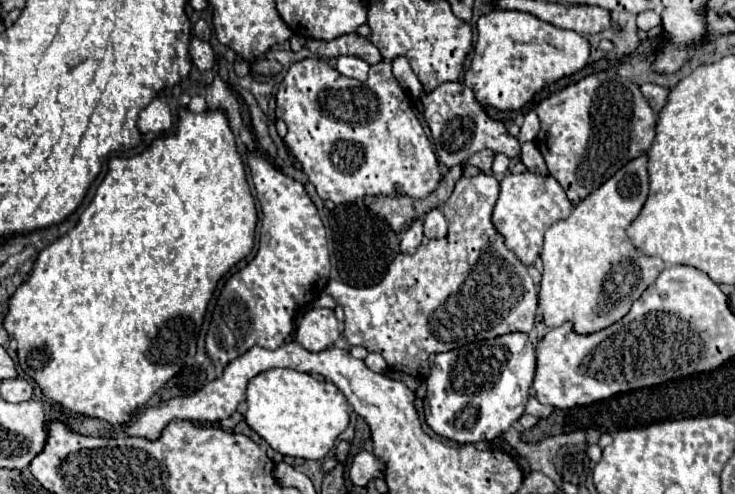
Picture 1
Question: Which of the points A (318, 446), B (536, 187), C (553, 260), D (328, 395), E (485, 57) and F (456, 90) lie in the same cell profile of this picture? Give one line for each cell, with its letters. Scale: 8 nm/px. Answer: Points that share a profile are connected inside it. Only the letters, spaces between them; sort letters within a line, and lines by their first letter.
A D
B
C
E
F

